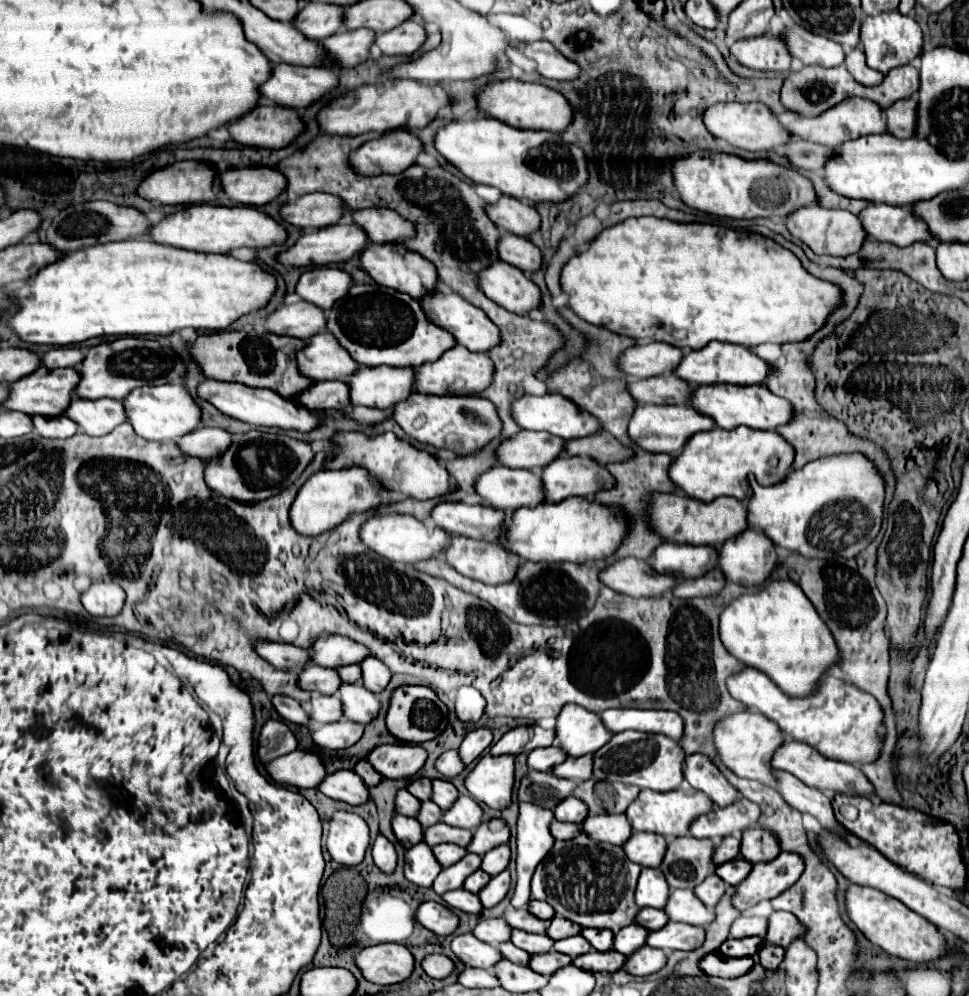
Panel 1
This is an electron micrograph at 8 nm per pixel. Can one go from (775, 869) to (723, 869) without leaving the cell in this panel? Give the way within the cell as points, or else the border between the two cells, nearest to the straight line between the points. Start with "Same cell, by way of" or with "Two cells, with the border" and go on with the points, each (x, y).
Two cells, with the border (736, 887), (739, 886), (748, 877), (748, 874), (750, 874), (751, 869), (753, 868), (753, 865)

